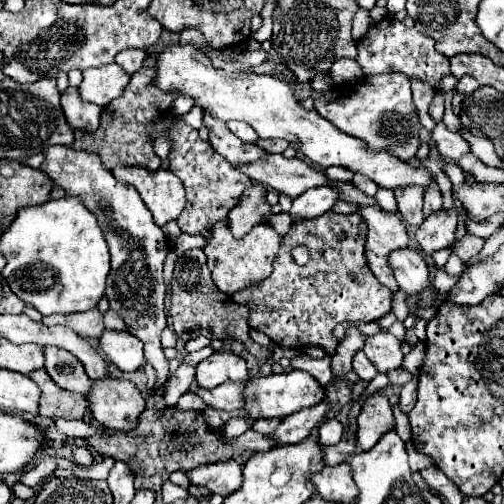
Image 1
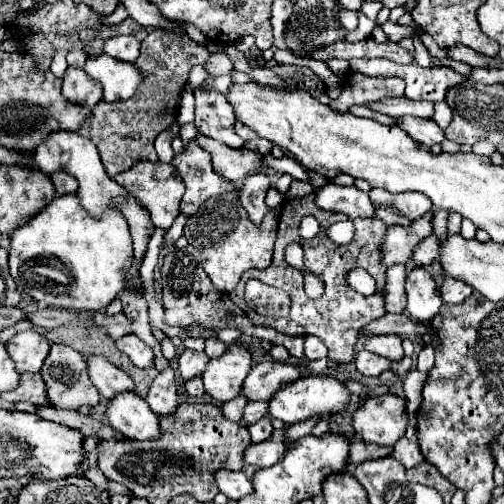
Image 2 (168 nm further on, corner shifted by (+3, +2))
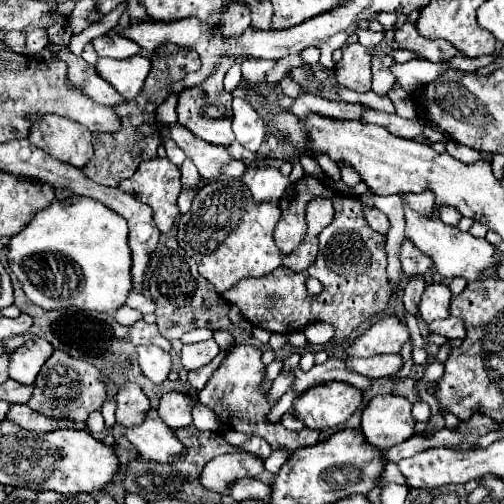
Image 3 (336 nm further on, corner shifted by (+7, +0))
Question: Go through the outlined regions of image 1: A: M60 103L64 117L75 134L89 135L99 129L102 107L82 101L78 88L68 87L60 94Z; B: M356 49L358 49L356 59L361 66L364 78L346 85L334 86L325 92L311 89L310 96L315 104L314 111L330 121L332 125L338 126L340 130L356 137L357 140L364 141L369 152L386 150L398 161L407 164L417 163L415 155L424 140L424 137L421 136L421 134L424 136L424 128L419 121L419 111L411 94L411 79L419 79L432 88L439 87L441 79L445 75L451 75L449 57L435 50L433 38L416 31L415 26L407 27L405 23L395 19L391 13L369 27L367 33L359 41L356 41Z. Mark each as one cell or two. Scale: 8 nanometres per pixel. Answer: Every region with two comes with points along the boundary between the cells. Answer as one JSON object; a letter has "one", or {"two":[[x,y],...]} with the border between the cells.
{"A":"one","B":{"two":[[364,77],[397,71],[411,78]]}}

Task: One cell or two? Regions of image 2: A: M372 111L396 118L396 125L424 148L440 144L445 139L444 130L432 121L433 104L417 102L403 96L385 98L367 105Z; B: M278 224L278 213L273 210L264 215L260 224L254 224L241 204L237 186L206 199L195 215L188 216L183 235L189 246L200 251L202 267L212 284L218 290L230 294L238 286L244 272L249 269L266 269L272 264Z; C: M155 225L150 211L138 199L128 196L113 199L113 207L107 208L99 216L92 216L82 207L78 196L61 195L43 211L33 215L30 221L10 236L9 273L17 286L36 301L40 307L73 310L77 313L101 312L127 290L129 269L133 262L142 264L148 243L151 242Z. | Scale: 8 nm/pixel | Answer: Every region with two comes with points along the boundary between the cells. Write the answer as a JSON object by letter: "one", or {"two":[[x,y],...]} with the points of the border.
{"A":{"two":[[396,118],[410,115],[430,119]]},"B":"one","C":{"two":[[113,206],[123,214],[127,222],[132,240],[133,261]]}}

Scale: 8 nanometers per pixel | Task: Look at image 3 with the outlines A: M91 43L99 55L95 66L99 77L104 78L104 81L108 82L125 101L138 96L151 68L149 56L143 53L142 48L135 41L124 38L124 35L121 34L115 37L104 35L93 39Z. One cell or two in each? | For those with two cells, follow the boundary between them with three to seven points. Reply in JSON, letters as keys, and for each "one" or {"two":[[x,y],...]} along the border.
{"A":{"two":[[142,53],[137,52],[125,58],[99,57]]}}

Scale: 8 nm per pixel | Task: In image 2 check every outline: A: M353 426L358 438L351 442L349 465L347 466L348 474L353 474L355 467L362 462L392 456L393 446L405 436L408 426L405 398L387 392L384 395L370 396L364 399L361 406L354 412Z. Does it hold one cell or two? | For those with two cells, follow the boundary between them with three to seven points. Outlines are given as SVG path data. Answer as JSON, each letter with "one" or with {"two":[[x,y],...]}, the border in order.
{"A":{"two":[[357,438],[363,439],[366,442],[392,447]]}}

